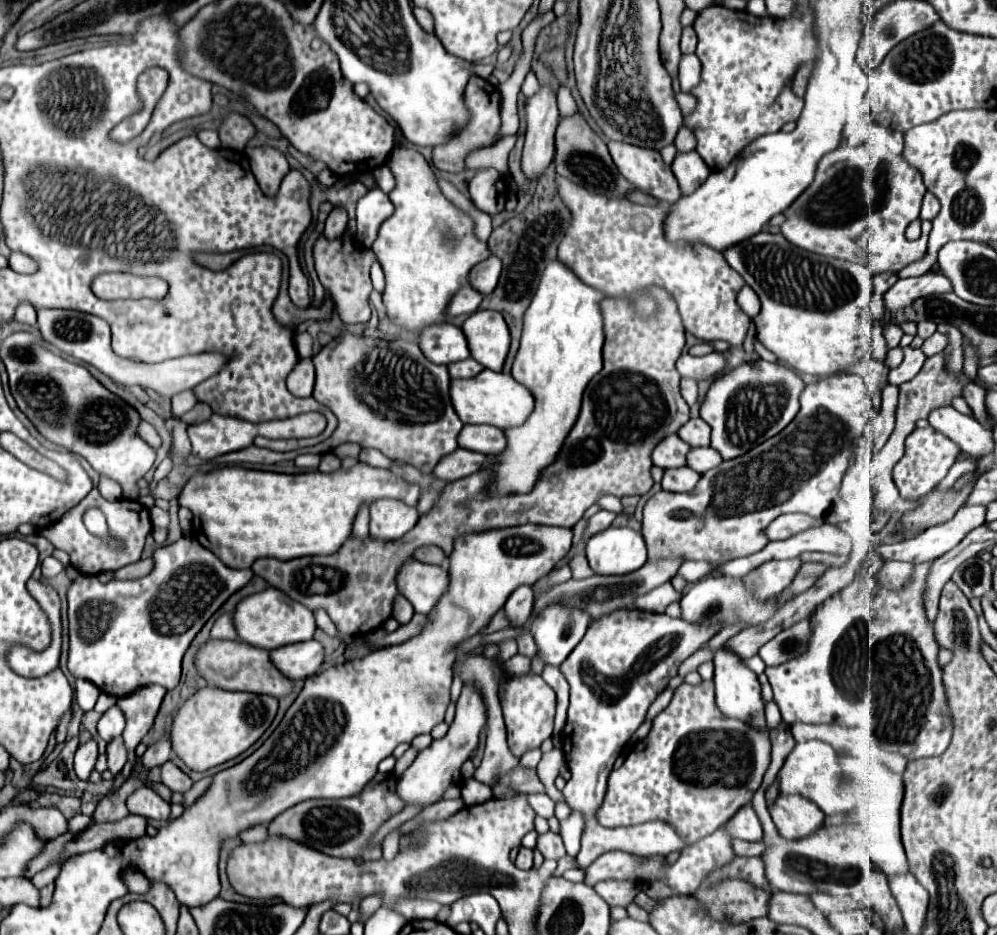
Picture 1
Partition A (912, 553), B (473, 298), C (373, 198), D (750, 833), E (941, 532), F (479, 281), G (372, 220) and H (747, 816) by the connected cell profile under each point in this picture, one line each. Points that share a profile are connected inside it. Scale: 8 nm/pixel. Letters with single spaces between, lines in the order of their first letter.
A E
B
C G
D H
F

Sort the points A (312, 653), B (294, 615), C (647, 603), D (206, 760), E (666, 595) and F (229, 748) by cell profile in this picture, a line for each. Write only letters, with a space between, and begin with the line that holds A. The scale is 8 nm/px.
A
B
C E
D F

